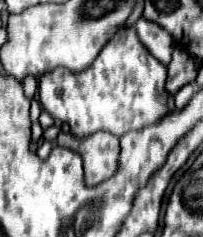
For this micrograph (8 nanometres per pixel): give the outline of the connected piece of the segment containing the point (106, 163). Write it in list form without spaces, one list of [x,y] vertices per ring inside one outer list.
[[[61,132],[57,138],[59,146],[67,146],[83,158],[85,184],[97,186],[117,170],[119,140],[109,132],[97,132],[87,138],[75,138],[73,134]]]

